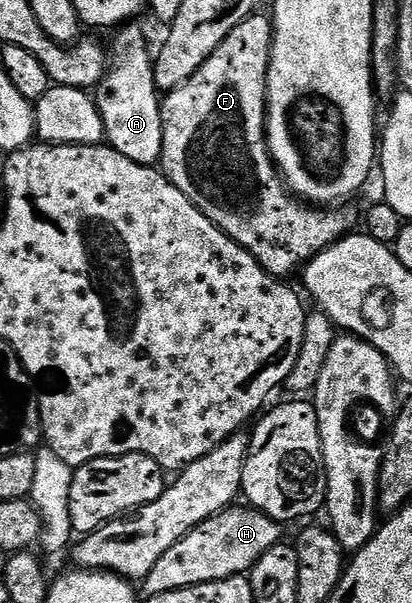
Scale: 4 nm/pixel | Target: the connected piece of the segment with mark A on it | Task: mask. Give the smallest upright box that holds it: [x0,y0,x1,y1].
[95,24,163,167]

